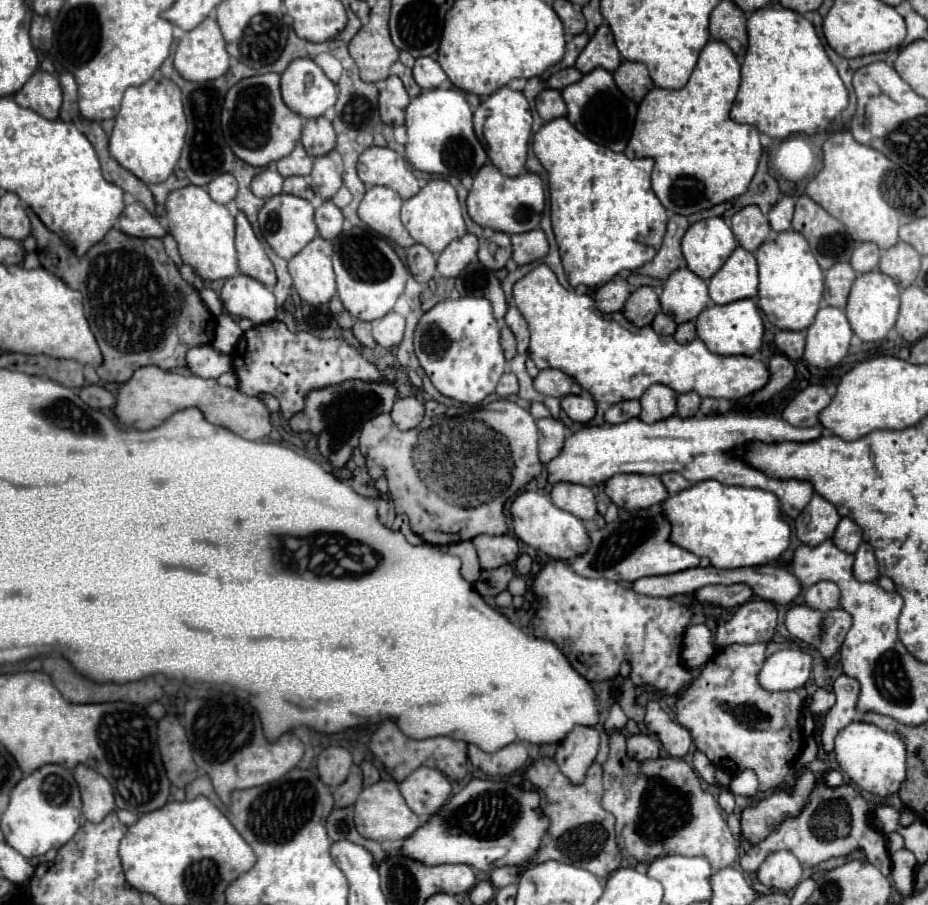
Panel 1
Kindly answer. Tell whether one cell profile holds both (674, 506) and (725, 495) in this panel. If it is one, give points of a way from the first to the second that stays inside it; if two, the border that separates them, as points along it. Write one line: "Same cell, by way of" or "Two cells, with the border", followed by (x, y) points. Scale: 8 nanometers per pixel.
Same cell, by way of (700, 517), (719, 508)

